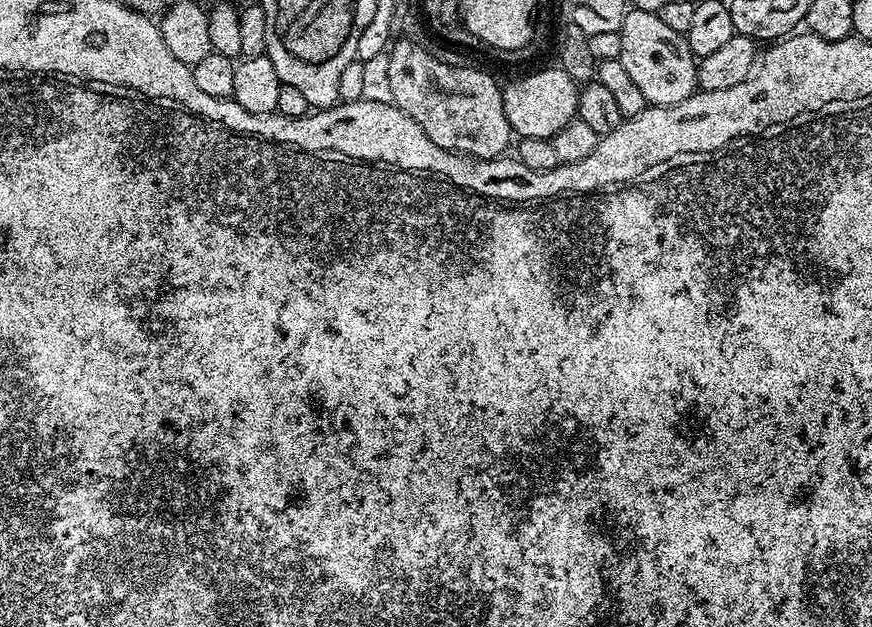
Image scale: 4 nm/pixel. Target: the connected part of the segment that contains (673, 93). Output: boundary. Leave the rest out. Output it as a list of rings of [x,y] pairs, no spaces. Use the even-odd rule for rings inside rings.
[[[632,8],[626,14],[619,30],[622,38],[622,54],[619,60],[649,105],[663,106],[686,102],[686,98],[698,91],[696,66],[698,58],[690,50],[685,33],[670,30],[666,22],[655,12],[643,12]]]

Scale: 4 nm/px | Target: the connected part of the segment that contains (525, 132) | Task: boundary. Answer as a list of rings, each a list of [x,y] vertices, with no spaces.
[[[558,66],[544,68],[541,72],[532,72],[529,76],[520,76],[507,85],[503,85],[504,109],[513,133],[517,137],[542,138],[551,140],[562,126],[577,119],[576,107],[580,97],[578,85]]]

